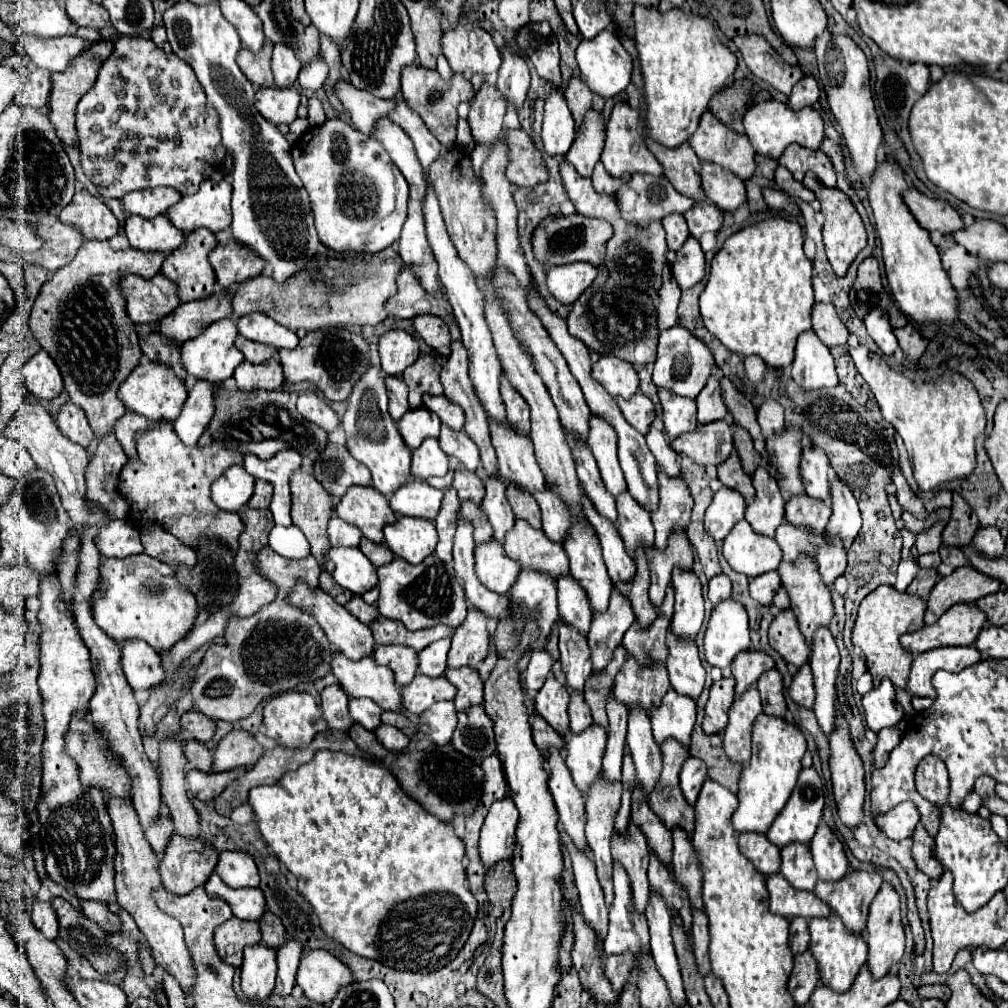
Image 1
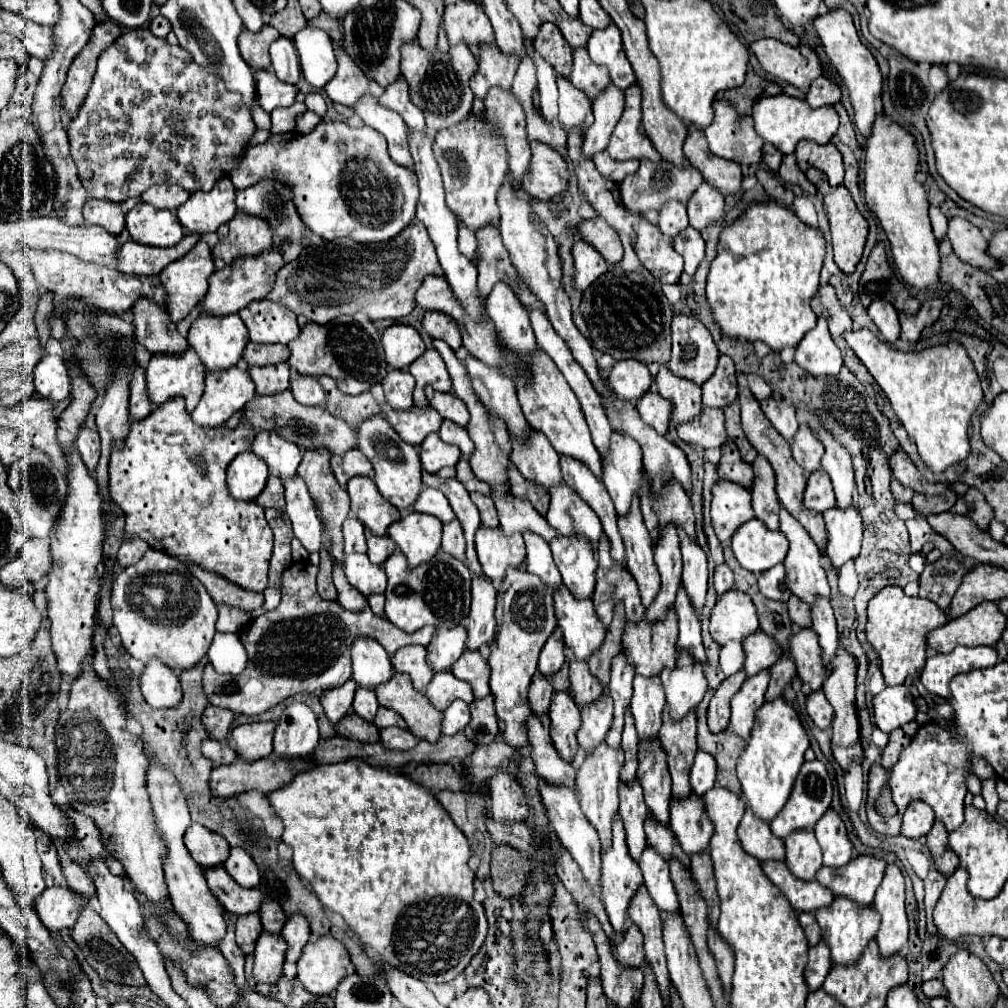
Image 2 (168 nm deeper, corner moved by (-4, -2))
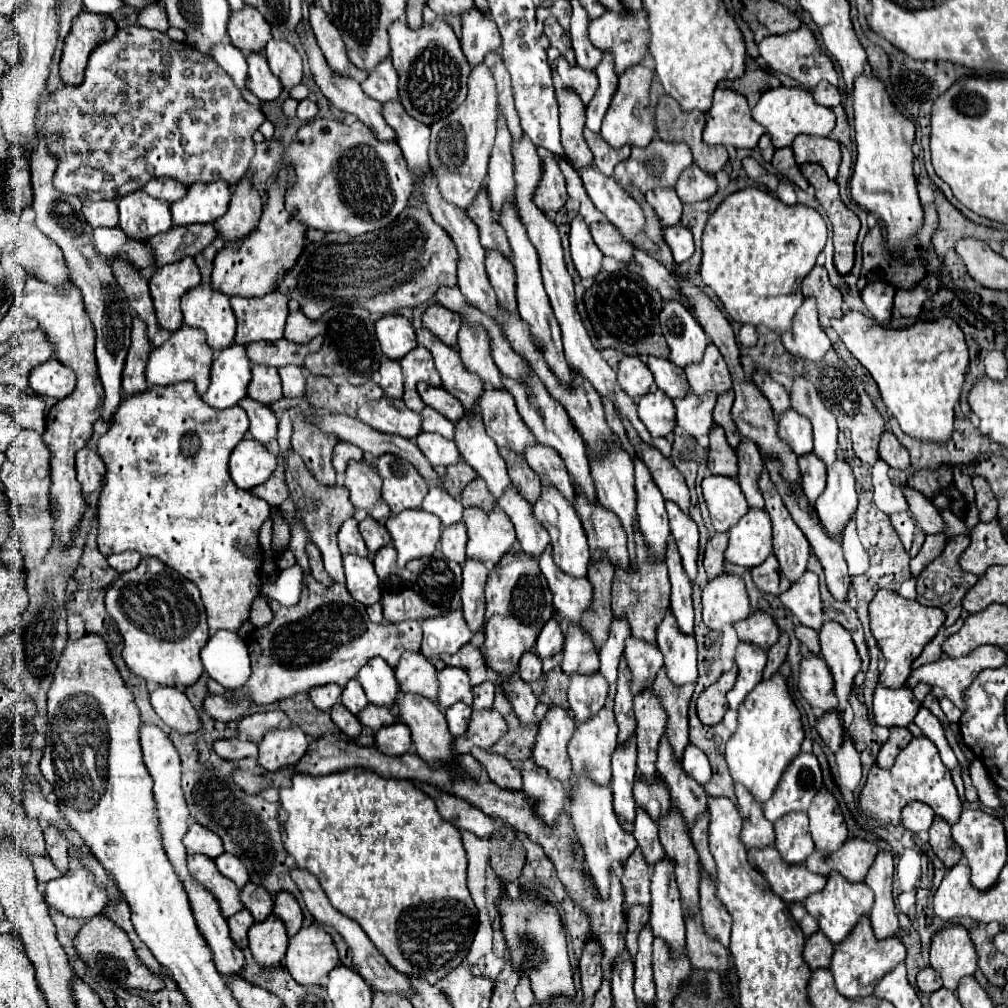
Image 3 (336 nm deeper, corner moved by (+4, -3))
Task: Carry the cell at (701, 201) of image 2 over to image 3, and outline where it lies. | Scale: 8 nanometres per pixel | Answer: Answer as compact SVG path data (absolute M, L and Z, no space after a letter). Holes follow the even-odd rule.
M692 164L680 174L674 188L682 202L692 204L698 200L706 200L716 192L716 178L714 174L708 174L702 168L698 168L698 164Z

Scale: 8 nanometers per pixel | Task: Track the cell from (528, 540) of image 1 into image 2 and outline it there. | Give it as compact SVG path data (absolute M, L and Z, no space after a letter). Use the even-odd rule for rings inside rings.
M506 499L506 503L496 503L498 517L500 517L500 527L506 537L512 537L514 533L536 533L544 537L548 543L552 543L558 537L558 531L546 523L544 517L540 517L530 503L522 499Z

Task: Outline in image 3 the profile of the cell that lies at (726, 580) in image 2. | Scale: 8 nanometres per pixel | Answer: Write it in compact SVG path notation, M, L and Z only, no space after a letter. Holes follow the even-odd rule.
M714 534L708 544L706 544L706 552L704 552L704 568L708 578L716 578L718 574L722 574L722 562L724 562L724 550L728 544L728 534Z

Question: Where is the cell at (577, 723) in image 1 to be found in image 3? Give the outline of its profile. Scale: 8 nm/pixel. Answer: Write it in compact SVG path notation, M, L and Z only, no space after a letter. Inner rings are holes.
M568 624L562 670L566 674L590 674L598 670L598 650L580 624Z

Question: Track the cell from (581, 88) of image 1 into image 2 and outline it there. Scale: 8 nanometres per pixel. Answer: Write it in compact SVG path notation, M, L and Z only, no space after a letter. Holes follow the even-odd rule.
M580 47L578 51L574 51L570 83L594 99L610 85L610 77L606 75L604 67L594 67L594 63L590 63L588 51Z

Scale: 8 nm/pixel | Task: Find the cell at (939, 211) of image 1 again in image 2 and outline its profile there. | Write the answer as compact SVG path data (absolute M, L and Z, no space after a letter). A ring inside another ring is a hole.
M952 217L948 219L948 231L946 231L948 241L952 243L954 253L974 265L974 267L998 267L996 259L990 259L986 255L986 239L982 237L980 229L972 225L970 221L962 217Z

